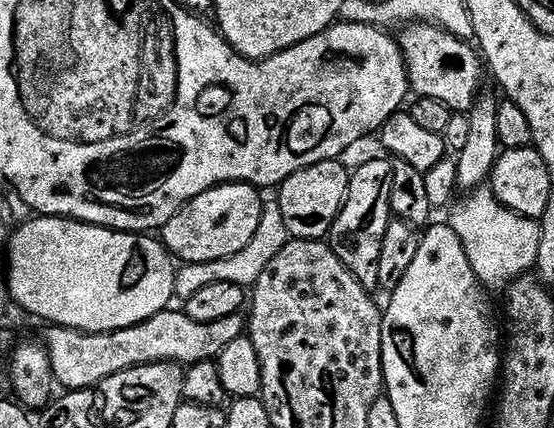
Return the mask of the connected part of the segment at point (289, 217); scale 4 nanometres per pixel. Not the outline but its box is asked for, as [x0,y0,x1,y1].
[278,159,351,241]

